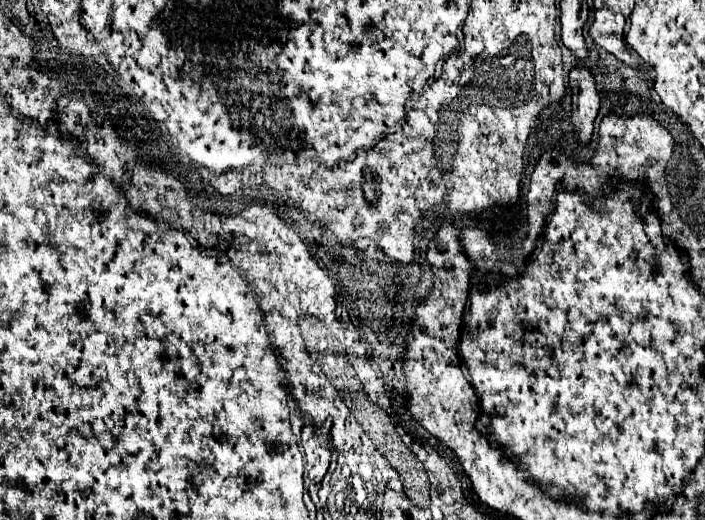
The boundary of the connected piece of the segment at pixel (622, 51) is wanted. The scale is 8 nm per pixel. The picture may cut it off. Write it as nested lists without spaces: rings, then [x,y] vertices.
[[[623,12],[623,36],[591,36],[591,38],[595,45],[615,55],[625,64],[639,67],[640,57],[632,50],[630,51],[625,42],[624,24],[626,24],[627,17],[628,15],[626,16]]]

